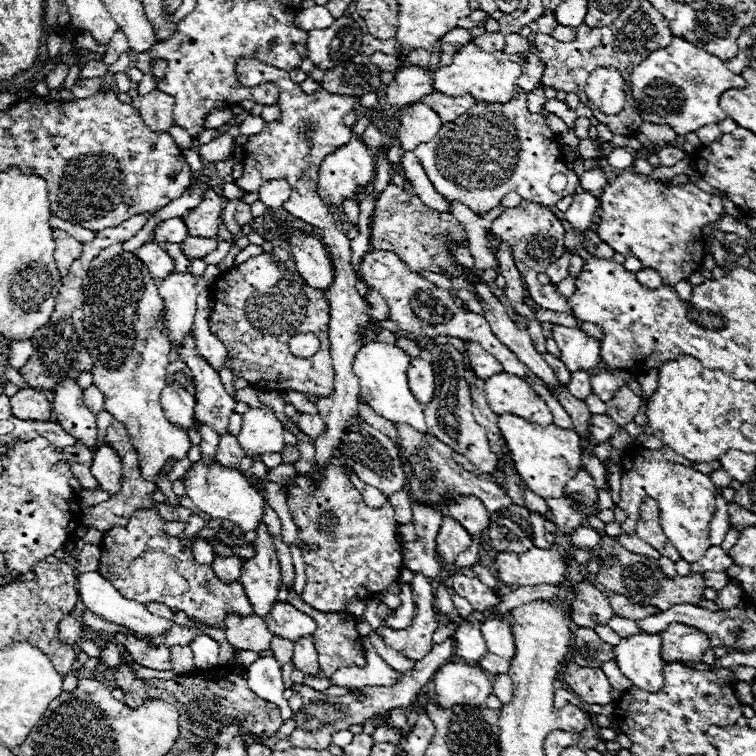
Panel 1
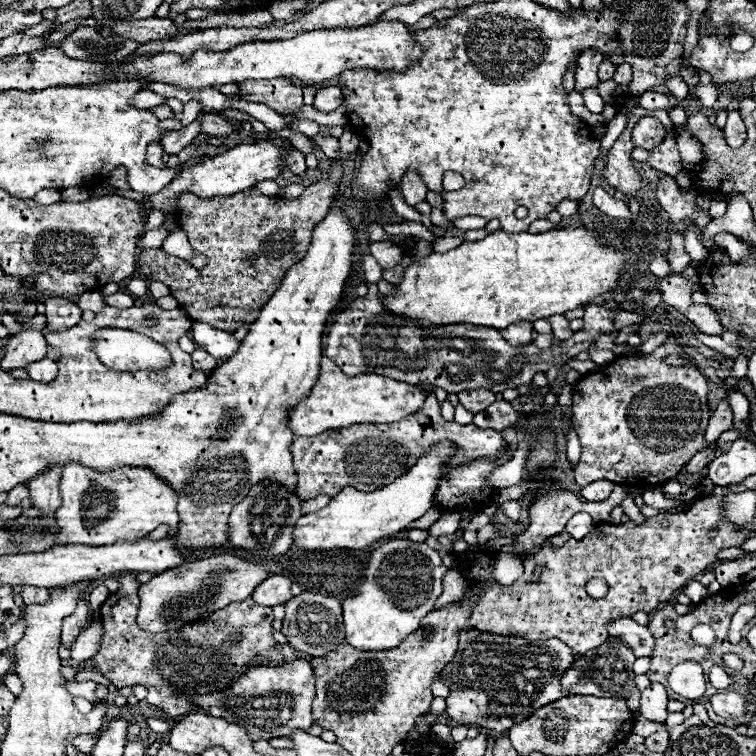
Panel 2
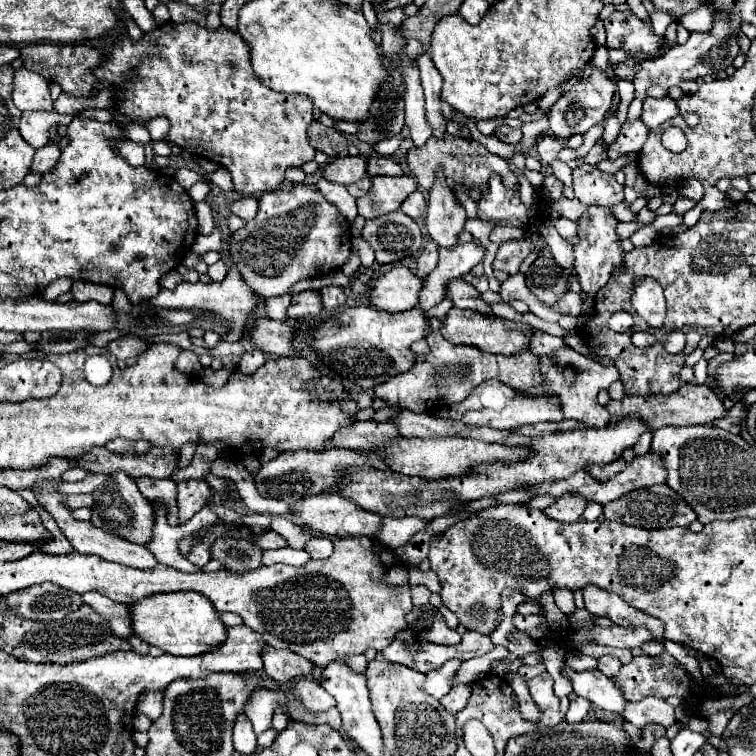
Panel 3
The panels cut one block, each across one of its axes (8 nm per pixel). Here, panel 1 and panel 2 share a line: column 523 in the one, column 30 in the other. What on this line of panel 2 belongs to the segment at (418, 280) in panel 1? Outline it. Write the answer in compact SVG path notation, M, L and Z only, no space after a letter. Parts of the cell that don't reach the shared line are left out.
M42 358L38 362L32 362L26 366L26 372L36 382L52 382L58 374L58 364L50 358Z

